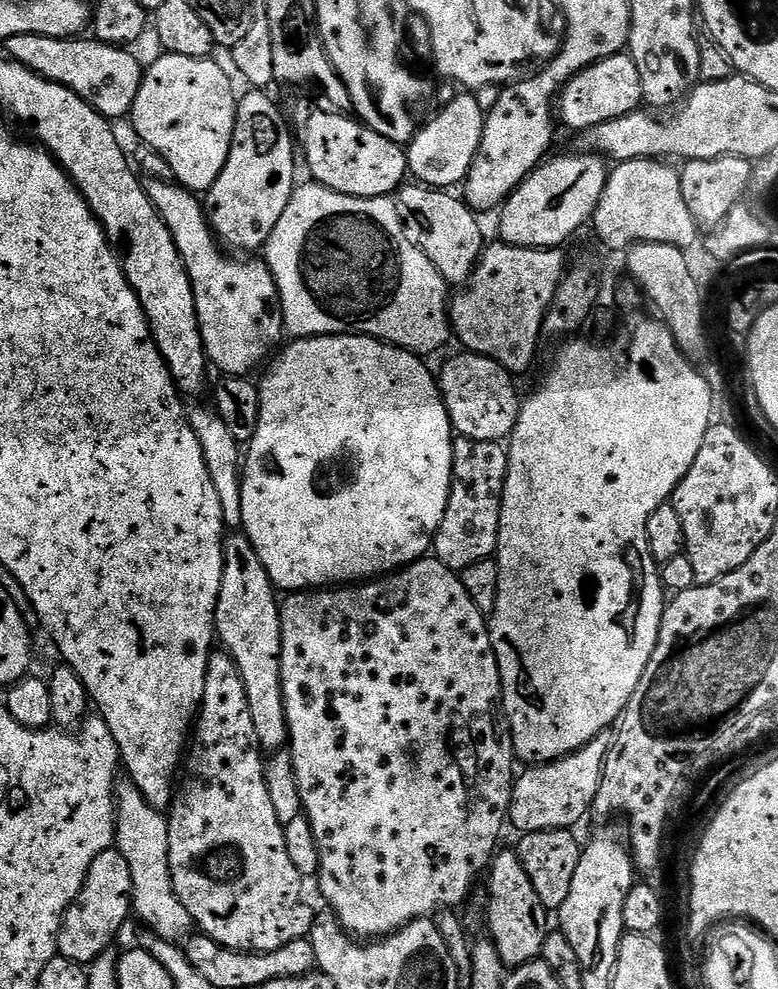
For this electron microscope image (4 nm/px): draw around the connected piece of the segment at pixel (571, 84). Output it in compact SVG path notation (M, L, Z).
M621 54L591 64L565 84L558 97L558 120L566 127L573 128L573 133L579 134L637 111L643 104L642 78L638 78L638 66L634 66L631 56Z

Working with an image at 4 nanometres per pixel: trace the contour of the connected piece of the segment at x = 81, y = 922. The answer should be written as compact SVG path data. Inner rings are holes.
M110 847L93 862L78 898L74 898L74 902L66 910L56 951L70 962L90 965L103 952L113 947L116 935L123 930L128 916L130 918L132 915L130 865L115 847Z

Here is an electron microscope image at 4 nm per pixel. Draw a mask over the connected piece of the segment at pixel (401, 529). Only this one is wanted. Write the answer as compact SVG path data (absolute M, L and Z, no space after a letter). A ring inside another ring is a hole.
M309 336L293 339L291 343L288 349L285 347L271 361L272 369L265 374L264 381L259 381L258 430L246 446L246 455L242 460L242 532L254 546L266 574L277 589L285 588L283 591L291 594L367 582L425 559L442 522L442 514L446 514L452 489L454 433L434 372L424 365L427 363L415 352L407 352L405 348L397 348L384 340L375 340L373 336Z

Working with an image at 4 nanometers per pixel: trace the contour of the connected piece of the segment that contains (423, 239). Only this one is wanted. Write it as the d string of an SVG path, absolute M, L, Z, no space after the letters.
M408 182L395 193L394 199L404 239L423 250L446 283L450 286L464 286L472 278L472 271L486 247L486 239L476 221L479 220L477 213L459 195L452 194L448 190Z

